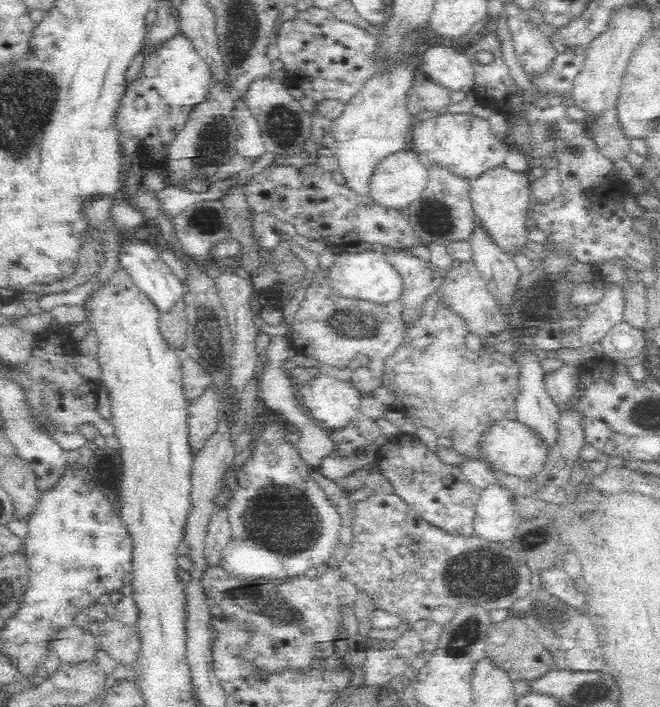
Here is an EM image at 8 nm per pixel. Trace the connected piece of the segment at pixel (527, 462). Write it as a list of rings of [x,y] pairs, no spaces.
[[[499,420],[488,430],[484,440],[483,450],[485,450],[492,465],[523,479],[532,479],[534,474],[542,471],[552,446],[535,427],[526,426],[518,420]]]

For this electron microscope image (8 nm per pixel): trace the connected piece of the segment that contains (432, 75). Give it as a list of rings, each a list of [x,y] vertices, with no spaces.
[[[450,45],[430,46],[423,55],[420,71],[421,79],[432,80],[451,92],[468,93],[475,85],[475,72],[472,64],[468,61],[462,49],[454,49]]]

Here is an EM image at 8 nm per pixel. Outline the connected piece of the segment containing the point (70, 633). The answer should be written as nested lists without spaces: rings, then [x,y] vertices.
[[[74,625],[62,628],[46,640],[46,655],[52,654],[60,664],[96,660],[97,638]]]

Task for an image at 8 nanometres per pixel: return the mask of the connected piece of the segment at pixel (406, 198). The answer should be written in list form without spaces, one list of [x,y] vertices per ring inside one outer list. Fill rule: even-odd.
[[[410,150],[390,154],[384,160],[377,162],[372,170],[372,176],[368,180],[368,196],[376,205],[405,211],[406,207],[420,198],[425,184],[429,178],[429,172],[417,158],[416,154]]]

